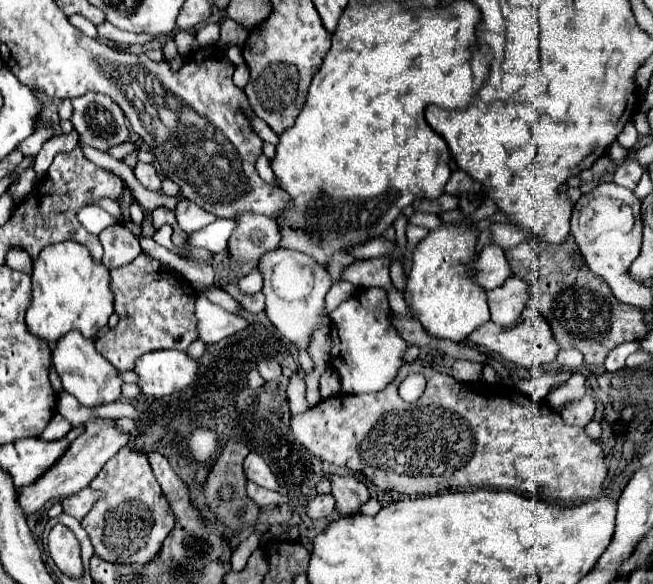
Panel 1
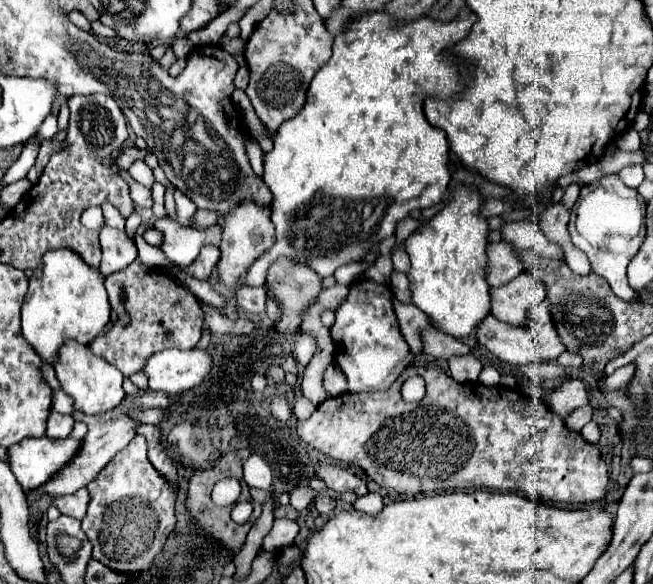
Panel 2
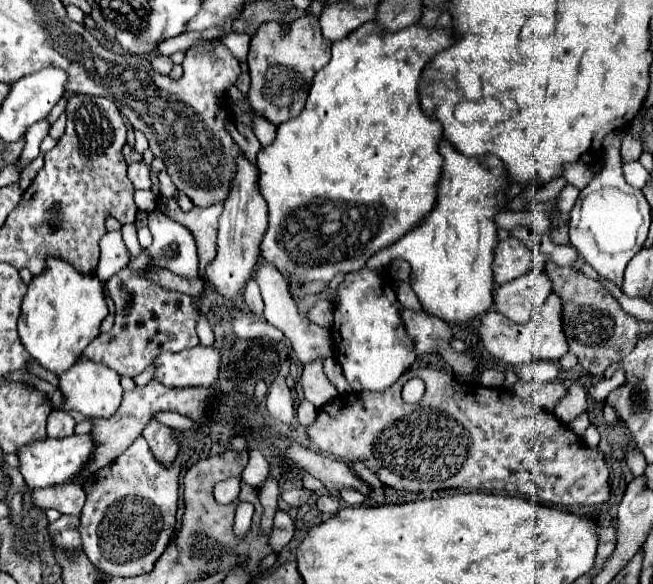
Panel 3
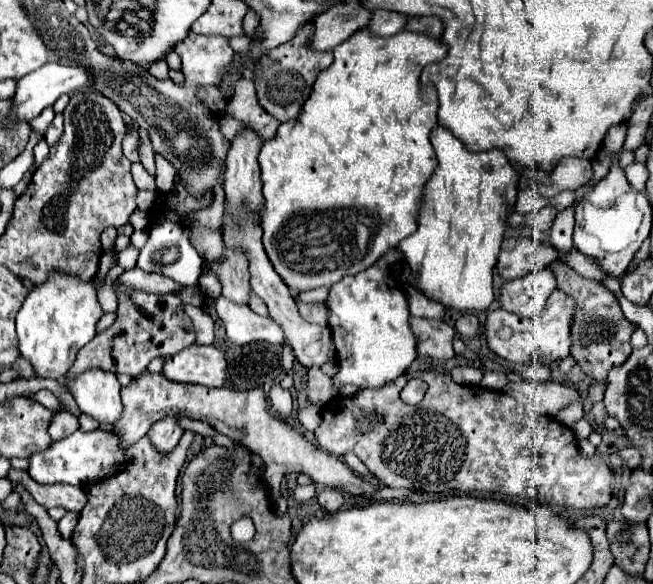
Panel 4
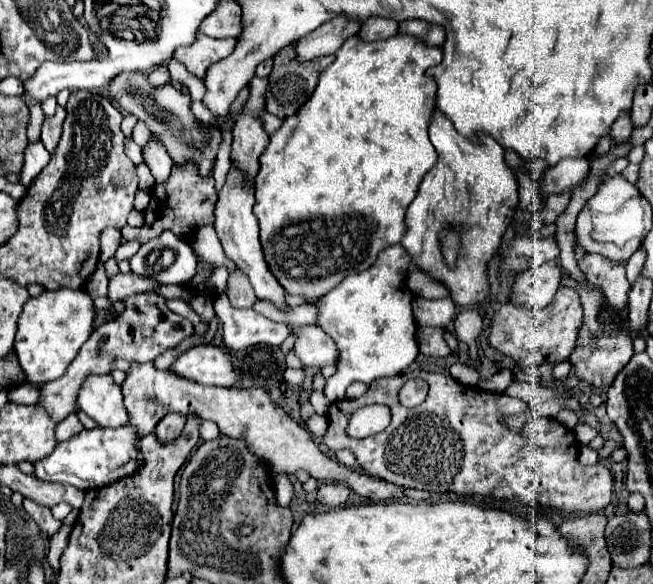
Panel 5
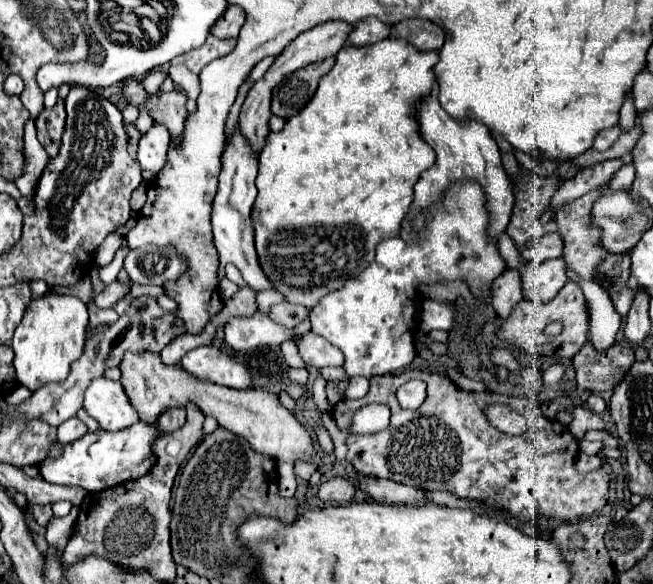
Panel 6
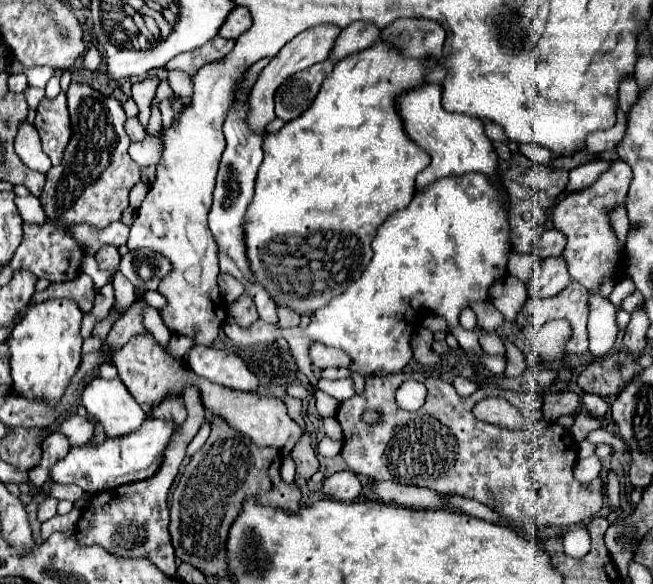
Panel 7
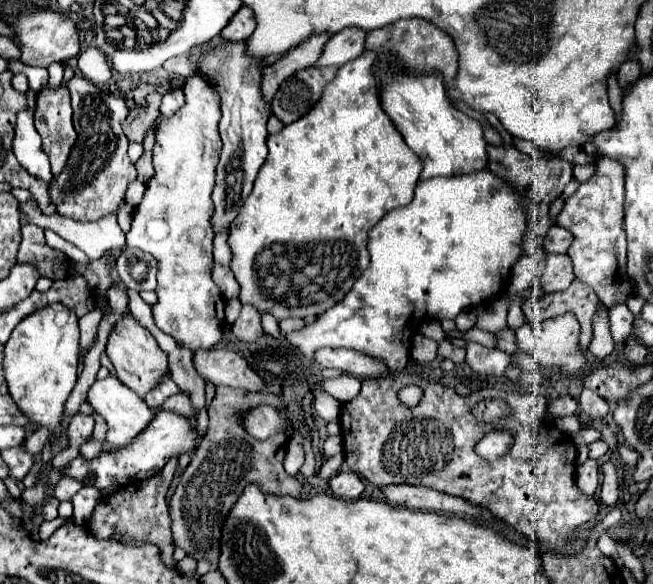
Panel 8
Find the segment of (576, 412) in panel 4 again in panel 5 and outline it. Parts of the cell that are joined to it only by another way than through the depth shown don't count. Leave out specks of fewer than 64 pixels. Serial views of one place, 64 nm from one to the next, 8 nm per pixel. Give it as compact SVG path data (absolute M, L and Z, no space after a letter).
M564 408L564 410L560 410L560 412L558 412L556 420L558 420L560 424L564 424L564 426L568 426L568 428L572 430L572 428L578 424L578 414L576 414L576 412L572 412L572 410L566 410L566 408Z

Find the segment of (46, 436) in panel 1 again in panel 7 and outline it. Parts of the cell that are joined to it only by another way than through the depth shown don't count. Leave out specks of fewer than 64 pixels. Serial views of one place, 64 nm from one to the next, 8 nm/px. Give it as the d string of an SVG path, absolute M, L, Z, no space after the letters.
M74 414L74 416L70 416L68 420L64 420L60 424L58 432L62 432L68 438L70 446L82 446L92 438L94 426L88 420L84 420L78 414Z

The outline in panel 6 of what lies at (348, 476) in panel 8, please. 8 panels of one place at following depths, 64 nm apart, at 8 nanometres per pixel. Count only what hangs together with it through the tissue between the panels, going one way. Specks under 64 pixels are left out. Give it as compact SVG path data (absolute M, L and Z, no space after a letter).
M336 476L336 478L330 478L326 480L324 484L320 484L318 488L318 498L322 502L336 502L336 504L344 504L348 502L352 496L354 496L354 486L350 480L342 478L342 476Z

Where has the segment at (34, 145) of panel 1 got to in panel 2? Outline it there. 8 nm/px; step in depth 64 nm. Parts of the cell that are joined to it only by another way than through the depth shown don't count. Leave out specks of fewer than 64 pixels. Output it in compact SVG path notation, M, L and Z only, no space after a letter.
M48 116L44 122L42 122L42 126L40 126L40 130L38 130L38 134L36 134L36 142L44 142L44 140L50 140L54 134L58 132L58 124L56 124L56 116Z

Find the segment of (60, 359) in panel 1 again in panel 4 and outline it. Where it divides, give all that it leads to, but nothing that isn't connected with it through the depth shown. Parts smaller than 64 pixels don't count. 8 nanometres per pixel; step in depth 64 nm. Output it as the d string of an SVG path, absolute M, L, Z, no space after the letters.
M90 368L72 378L68 388L80 412L92 416L102 426L112 426L120 418L122 386L116 380L116 374L104 372L100 368Z

